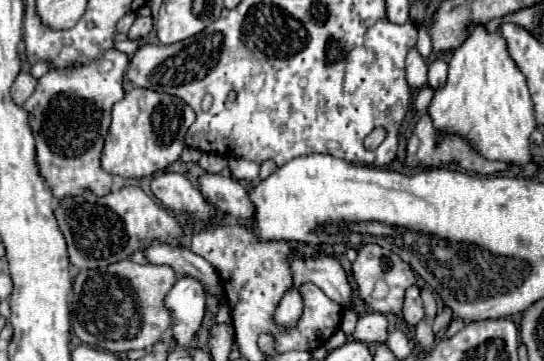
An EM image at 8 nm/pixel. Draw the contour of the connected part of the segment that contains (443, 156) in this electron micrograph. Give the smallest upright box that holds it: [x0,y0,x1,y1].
[406,114,508,174]

